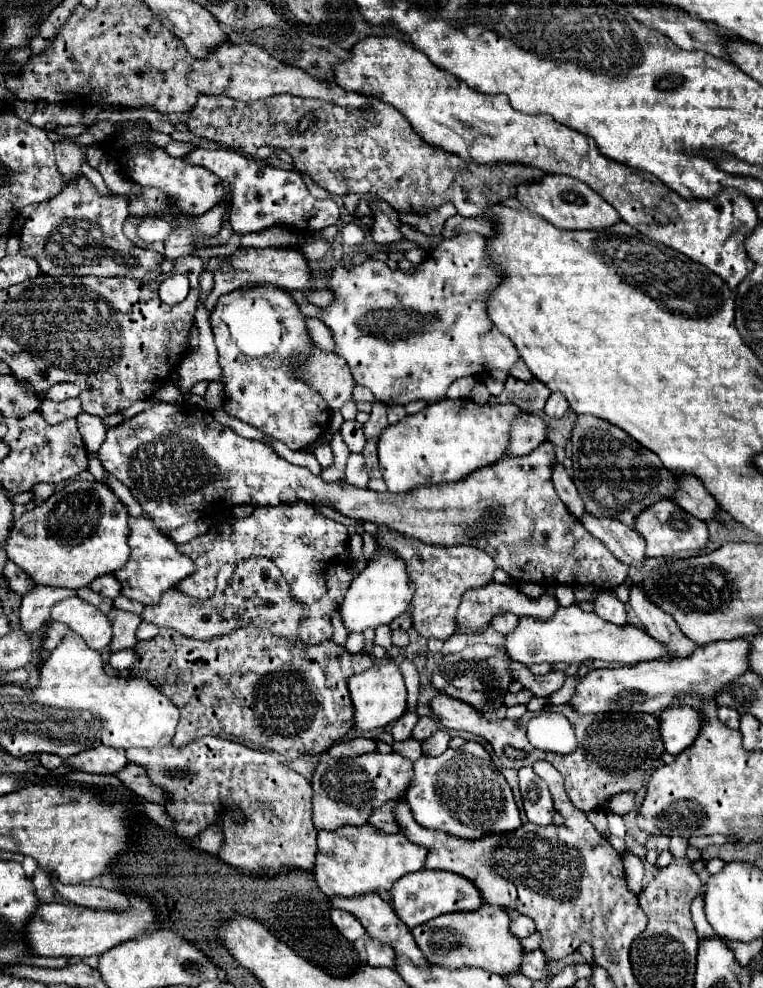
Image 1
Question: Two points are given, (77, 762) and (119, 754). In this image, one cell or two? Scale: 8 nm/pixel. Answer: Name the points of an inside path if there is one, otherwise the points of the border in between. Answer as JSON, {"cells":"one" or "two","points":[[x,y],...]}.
{"cells":"one","points":[[92,754],[113,756]]}

